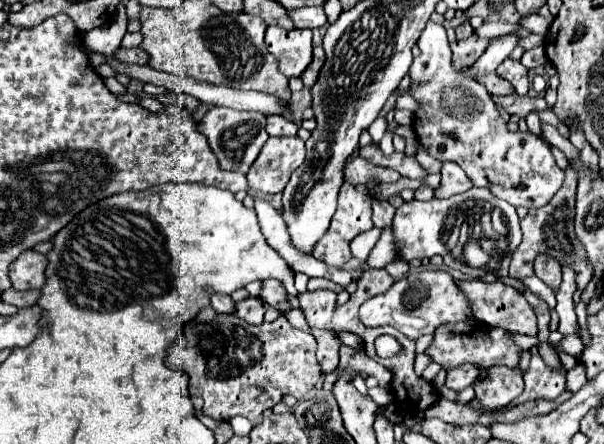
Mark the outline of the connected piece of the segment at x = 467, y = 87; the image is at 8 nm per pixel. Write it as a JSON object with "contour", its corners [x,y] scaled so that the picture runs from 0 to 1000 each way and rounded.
{"contour":[[[710,47],[690,92],[697,124],[677,155],[684,218],[694,232],[684,286],[700,336],[724,363],[757,367],[783,421],[803,421],[849,466],[899,466],[932,417],[935,390],[922,376],[902,318],[876,295],[843,295],[803,191],[763,169],[747,142],[747,110],[733,56]]]}

